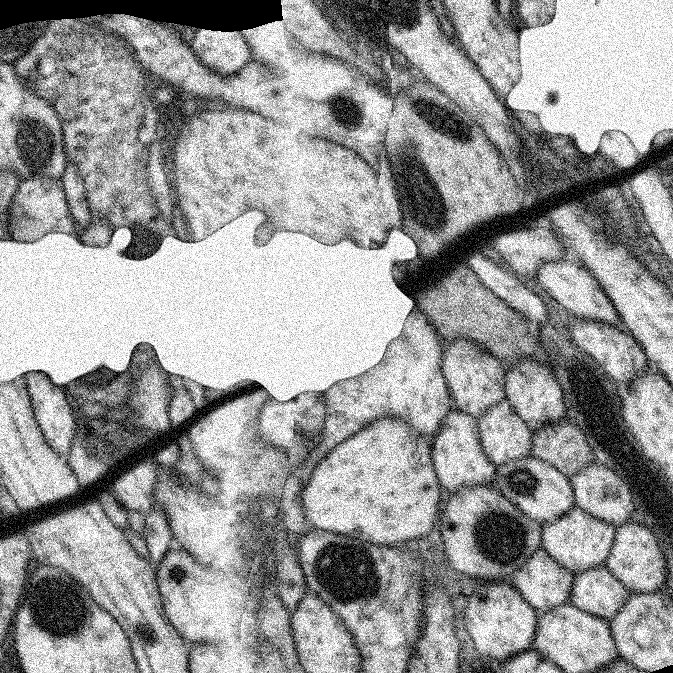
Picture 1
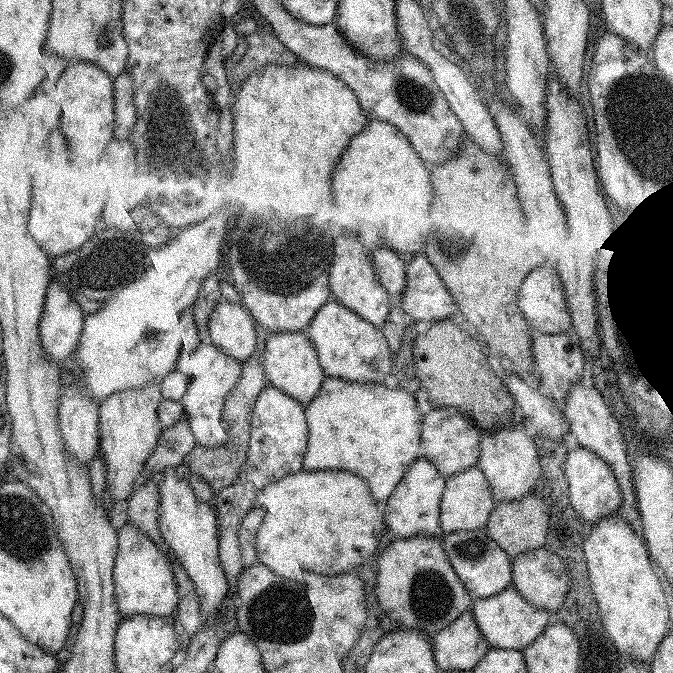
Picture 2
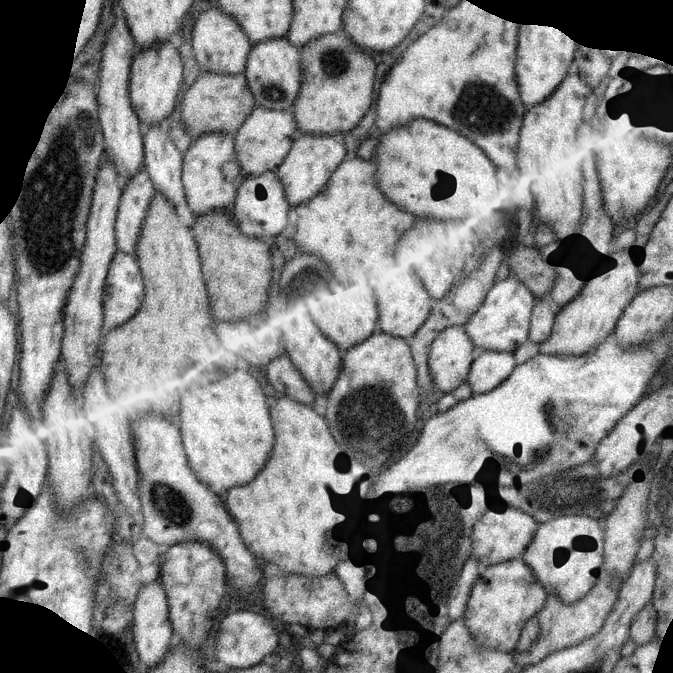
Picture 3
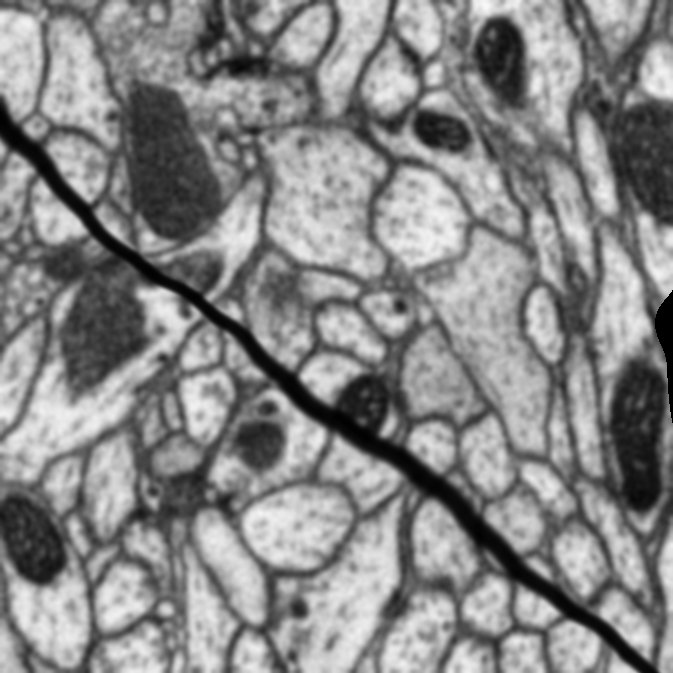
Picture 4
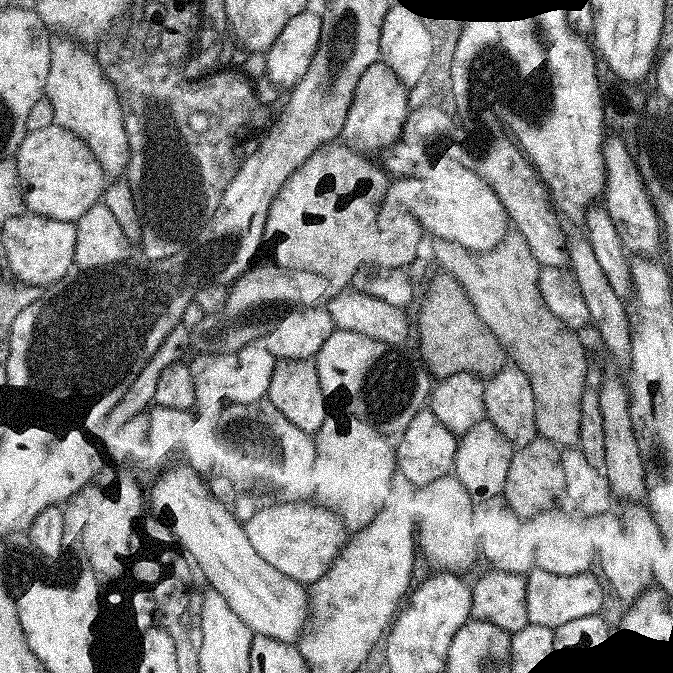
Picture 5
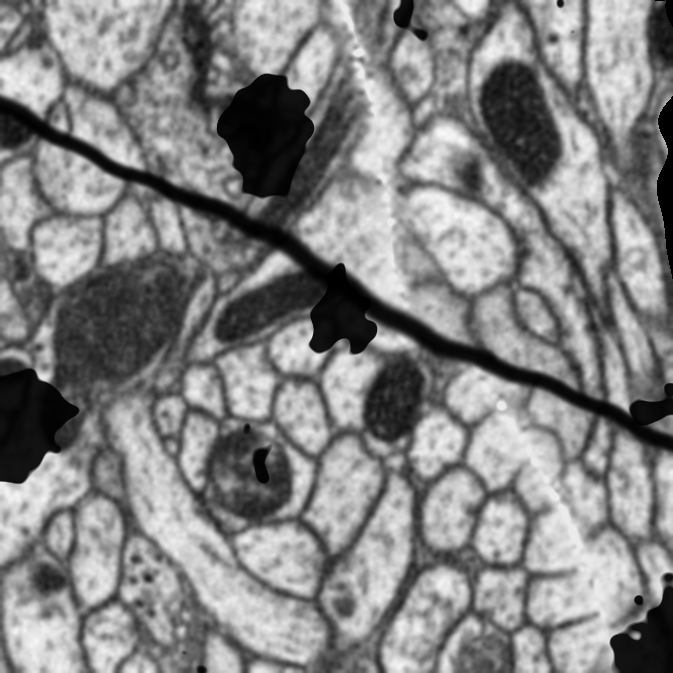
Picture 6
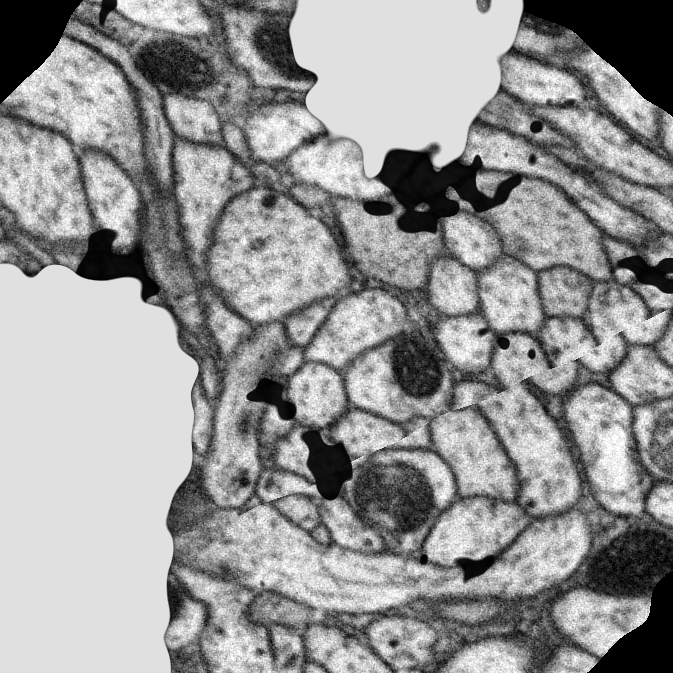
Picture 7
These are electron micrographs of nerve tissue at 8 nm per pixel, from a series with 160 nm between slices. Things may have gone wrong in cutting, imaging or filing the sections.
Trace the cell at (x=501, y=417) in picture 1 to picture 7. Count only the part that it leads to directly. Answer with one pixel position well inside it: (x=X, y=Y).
(x=508, y=296)

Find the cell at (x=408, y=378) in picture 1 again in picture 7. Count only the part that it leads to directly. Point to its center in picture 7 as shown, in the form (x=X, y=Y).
(x=462, y=438)

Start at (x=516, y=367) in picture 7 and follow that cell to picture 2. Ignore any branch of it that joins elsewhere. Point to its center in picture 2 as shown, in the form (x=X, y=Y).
(x=415, y=584)

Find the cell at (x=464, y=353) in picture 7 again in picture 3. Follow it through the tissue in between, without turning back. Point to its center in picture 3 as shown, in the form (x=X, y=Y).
(x=308, y=166)

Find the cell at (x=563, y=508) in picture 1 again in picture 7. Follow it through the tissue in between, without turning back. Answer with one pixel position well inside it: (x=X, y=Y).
(x=569, y=345)

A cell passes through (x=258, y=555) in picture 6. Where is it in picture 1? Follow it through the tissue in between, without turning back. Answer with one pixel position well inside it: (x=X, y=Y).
(x=381, y=486)

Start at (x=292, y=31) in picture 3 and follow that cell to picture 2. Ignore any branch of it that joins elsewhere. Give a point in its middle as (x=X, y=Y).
(x=457, y=647)

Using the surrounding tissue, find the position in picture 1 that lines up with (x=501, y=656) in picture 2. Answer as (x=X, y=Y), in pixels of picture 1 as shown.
(x=591, y=568)

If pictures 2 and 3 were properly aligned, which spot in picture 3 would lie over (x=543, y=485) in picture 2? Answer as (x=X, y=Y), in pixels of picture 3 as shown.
(x=194, y=122)

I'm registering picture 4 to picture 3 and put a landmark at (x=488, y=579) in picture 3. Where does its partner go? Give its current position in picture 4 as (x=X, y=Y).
(x=100, y=174)

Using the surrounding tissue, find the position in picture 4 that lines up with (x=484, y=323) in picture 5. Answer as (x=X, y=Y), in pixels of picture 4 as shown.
(x=464, y=354)

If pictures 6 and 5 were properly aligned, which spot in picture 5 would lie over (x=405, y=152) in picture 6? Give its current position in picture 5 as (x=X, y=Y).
(x=399, y=156)

